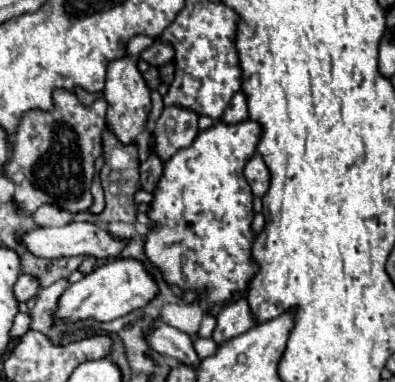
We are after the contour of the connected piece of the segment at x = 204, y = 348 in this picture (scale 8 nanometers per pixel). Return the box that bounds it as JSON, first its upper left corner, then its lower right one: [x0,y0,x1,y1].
[194,338,218,358]

